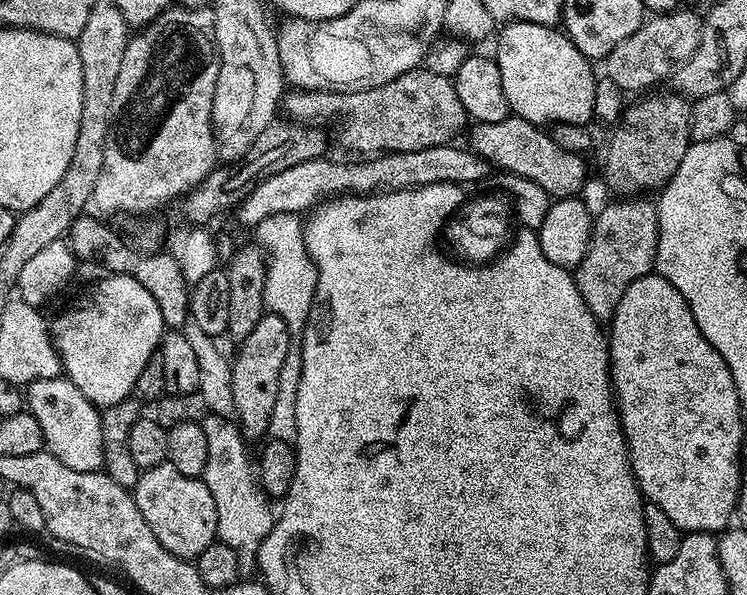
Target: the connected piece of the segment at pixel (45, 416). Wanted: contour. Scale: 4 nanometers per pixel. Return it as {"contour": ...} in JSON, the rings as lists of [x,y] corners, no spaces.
{"contour":[[[63,375],[36,380],[27,385],[26,408],[34,418],[38,418],[38,426],[42,426],[44,435],[44,447],[47,452],[54,454],[54,458],[58,458],[58,462],[79,472],[99,472],[103,469],[102,412],[90,402],[90,398],[86,398],[86,394],[82,394],[82,390],[78,390],[78,386],[74,386],[74,382],[70,382]]]}

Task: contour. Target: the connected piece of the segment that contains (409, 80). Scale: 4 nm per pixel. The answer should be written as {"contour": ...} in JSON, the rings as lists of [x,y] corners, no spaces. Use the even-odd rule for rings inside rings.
{"contour":[[[417,66],[411,68],[406,74],[402,74],[398,78],[394,78],[390,82],[386,82],[377,88],[370,90],[362,90],[361,92],[310,92],[307,90],[292,90],[283,97],[282,112],[289,121],[299,122],[309,126],[325,126],[324,124],[333,124],[336,127],[336,136],[340,139],[340,144],[344,148],[349,148],[352,154],[383,154],[386,152],[413,152],[414,150],[426,150],[430,146],[438,146],[439,144],[451,144],[457,138],[456,135],[469,127],[470,121],[466,112],[466,106],[462,106],[462,102],[458,102],[458,90],[455,83],[447,76],[439,76],[436,72],[431,72],[426,66]]]}

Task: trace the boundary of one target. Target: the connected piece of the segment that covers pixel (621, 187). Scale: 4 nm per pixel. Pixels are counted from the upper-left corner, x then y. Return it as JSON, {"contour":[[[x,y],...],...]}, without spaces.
{"contour":[[[656,94],[645,95],[643,98],[637,99],[640,100],[637,104],[629,103],[627,107],[623,109],[623,113],[614,128],[616,129],[616,133],[613,134],[612,141],[608,144],[608,153],[604,156],[604,180],[608,183],[609,190],[616,192],[612,194],[615,194],[620,198],[640,198],[645,194],[652,194],[648,192],[653,192],[653,194],[659,193],[670,182],[670,178],[674,178],[674,170],[678,170],[678,166],[682,166],[682,158],[686,158],[688,145],[693,143],[693,138],[690,134],[690,114],[692,113],[691,103],[679,94],[667,94],[668,96],[652,95]]]}

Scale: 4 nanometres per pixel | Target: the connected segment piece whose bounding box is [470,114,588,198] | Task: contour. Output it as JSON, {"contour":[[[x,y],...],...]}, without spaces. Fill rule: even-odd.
{"contour":[[[509,114],[502,122],[476,124],[471,132],[471,151],[477,152],[493,169],[500,168],[496,170],[530,178],[530,182],[538,182],[538,186],[542,186],[542,190],[546,190],[553,198],[581,195],[584,179],[588,176],[588,168],[584,165],[585,157],[562,150],[541,125],[531,124],[526,118]]]}

